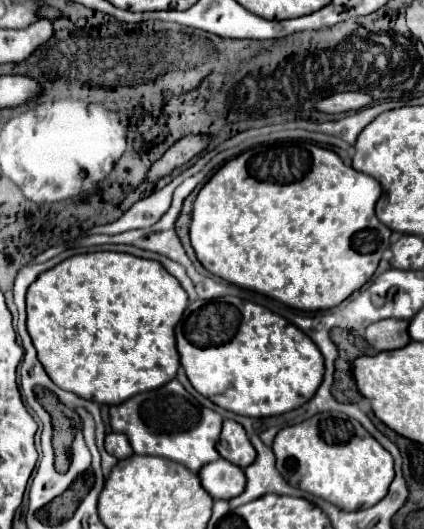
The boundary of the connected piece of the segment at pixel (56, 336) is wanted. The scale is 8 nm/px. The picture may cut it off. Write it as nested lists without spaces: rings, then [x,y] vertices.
[[[128,253],[74,255],[44,271],[26,295],[28,333],[48,377],[64,391],[118,405],[176,377],[180,357],[174,327],[188,295],[158,261]]]

